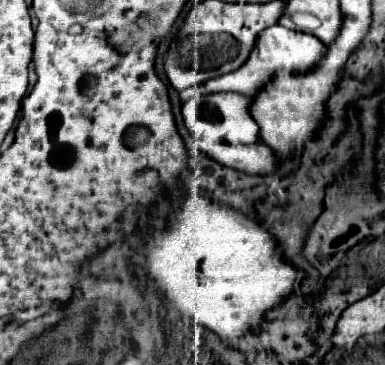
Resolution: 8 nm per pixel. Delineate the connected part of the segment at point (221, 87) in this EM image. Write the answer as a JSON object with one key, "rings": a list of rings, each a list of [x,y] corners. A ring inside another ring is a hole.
{"rings":[[[273,24],[257,36],[251,54],[241,68],[237,68],[229,74],[221,74],[217,78],[211,78],[209,82],[205,82],[197,88],[201,94],[239,92],[245,96],[253,96],[253,94],[257,94],[257,90],[261,86],[265,86],[265,82],[269,82],[269,78],[273,78],[273,74],[277,74],[277,70],[287,70],[287,68],[309,70],[309,66],[313,66],[313,62],[317,62],[317,58],[321,58],[321,50],[325,50],[325,44],[319,38],[315,38],[313,34],[295,32],[295,30]]]}

